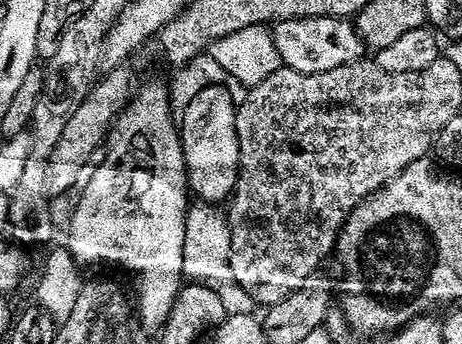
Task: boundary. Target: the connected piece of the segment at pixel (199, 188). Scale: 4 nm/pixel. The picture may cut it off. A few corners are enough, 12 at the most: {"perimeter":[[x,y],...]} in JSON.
{"perimeter":[[204,86],[180,113],[188,189],[225,202],[238,181],[236,101]]}

